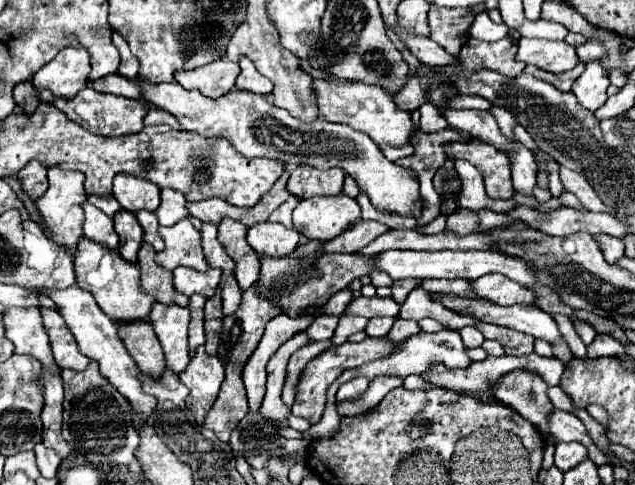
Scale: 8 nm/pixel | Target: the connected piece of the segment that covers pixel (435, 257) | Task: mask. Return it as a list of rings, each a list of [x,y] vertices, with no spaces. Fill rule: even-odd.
[[[383,251],[379,255],[379,261],[375,265],[381,271],[387,271],[393,281],[405,279],[405,277],[419,277],[419,279],[477,279],[487,273],[501,273],[509,277],[511,281],[517,281],[521,285],[533,285],[535,275],[529,265],[521,259],[513,259],[507,255],[501,255],[499,251]]]

